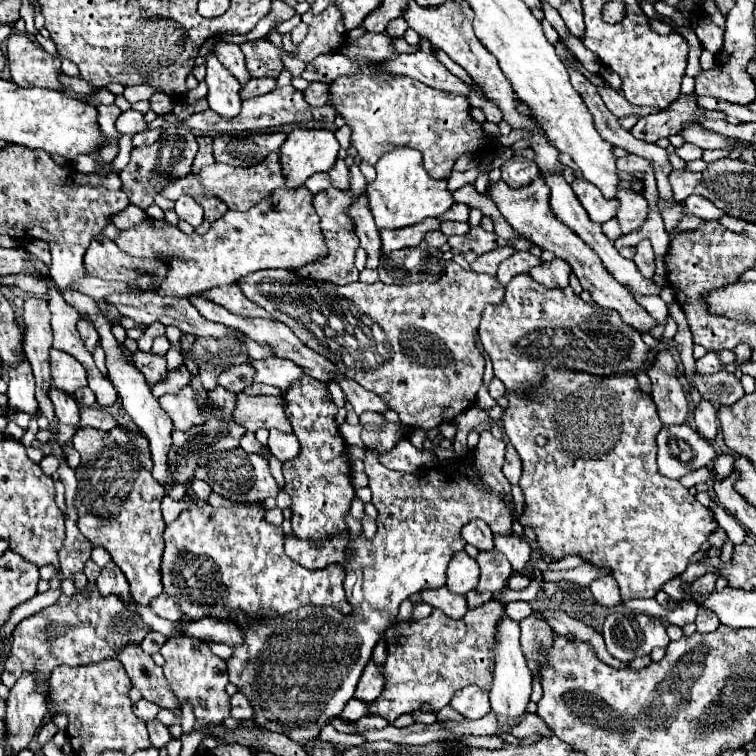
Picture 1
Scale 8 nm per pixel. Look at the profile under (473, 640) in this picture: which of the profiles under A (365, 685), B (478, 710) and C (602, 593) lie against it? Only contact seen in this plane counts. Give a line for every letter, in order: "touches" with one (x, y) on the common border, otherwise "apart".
A: touches (382, 689)
B: touches (468, 685)
C: apart

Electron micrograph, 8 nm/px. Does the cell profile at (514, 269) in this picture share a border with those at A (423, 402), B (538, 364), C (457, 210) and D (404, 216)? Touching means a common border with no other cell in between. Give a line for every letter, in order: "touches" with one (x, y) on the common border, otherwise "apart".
A: touches (499, 282)
B: touches (515, 276)
C: apart
D: apart

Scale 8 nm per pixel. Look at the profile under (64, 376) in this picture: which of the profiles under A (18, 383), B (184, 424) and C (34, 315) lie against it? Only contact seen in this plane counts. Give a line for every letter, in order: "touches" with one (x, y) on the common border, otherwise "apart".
A: apart
B: apart
C: touches (50, 366)

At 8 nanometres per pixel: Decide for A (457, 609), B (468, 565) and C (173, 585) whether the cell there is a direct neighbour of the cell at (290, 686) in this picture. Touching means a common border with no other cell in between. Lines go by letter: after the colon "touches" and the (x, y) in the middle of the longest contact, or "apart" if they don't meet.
A: touches (431, 589)
B: touches (448, 563)
C: touches (311, 604)

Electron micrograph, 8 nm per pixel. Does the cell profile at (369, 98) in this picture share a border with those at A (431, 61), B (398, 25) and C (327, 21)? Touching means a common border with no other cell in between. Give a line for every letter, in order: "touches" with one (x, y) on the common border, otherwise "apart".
A: touches (425, 85)
B: touches (390, 35)
C: touches (342, 45)

